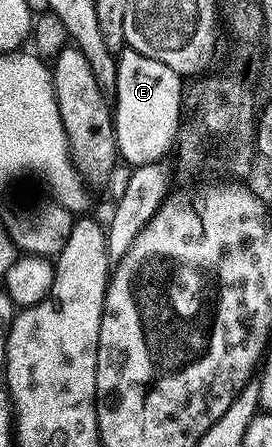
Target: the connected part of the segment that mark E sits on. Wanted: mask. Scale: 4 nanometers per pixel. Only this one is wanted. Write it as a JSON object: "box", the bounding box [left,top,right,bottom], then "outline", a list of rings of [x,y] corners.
{"box":[112,50,182,168],"outline":[[[122,50],[116,56],[117,89],[112,104],[113,128],[117,138],[118,156],[130,168],[164,160],[169,150],[173,151],[177,131],[181,123],[182,76],[175,69],[143,57],[137,51]]]}

